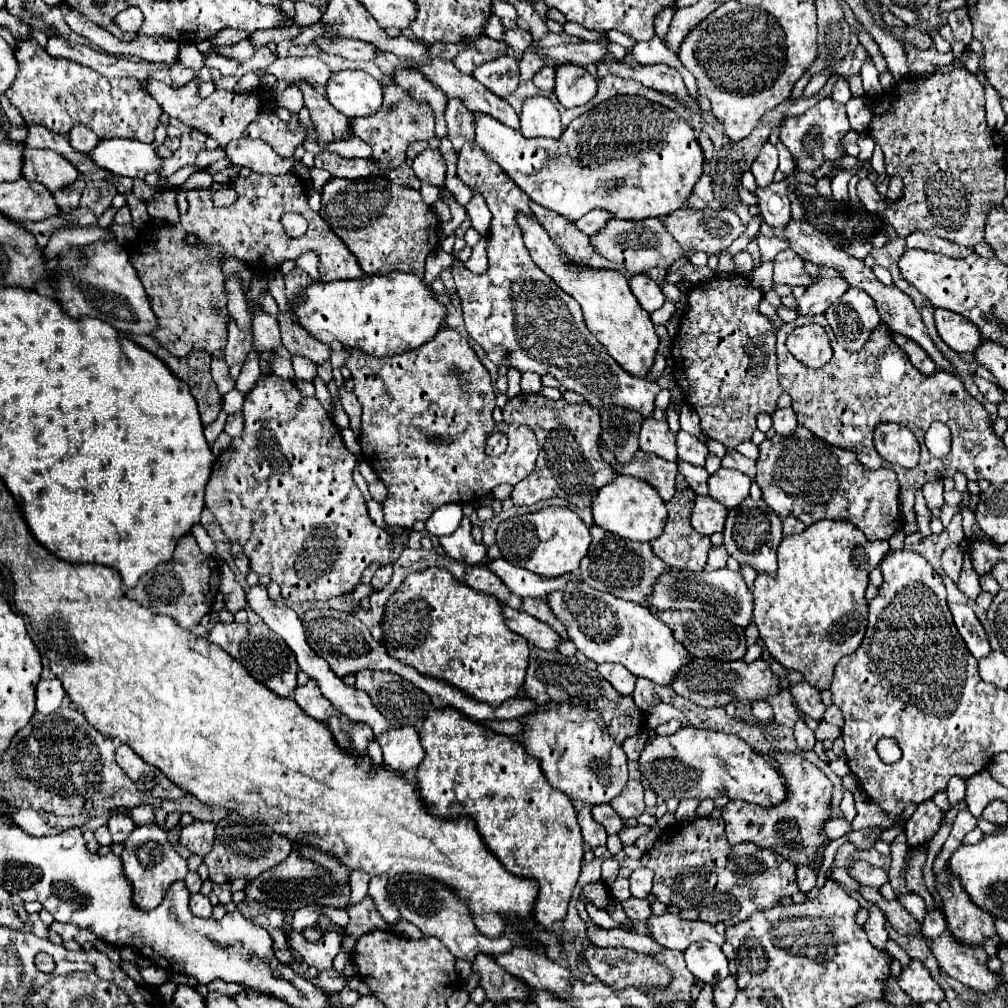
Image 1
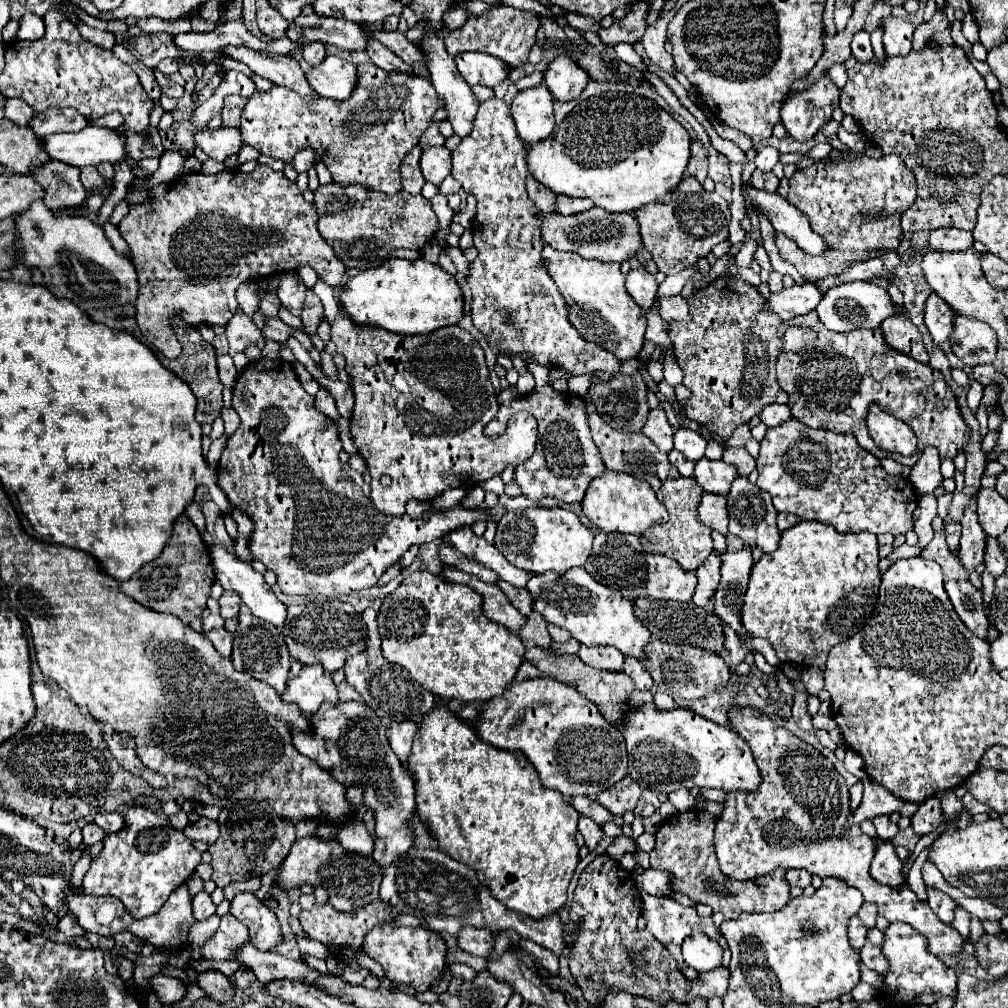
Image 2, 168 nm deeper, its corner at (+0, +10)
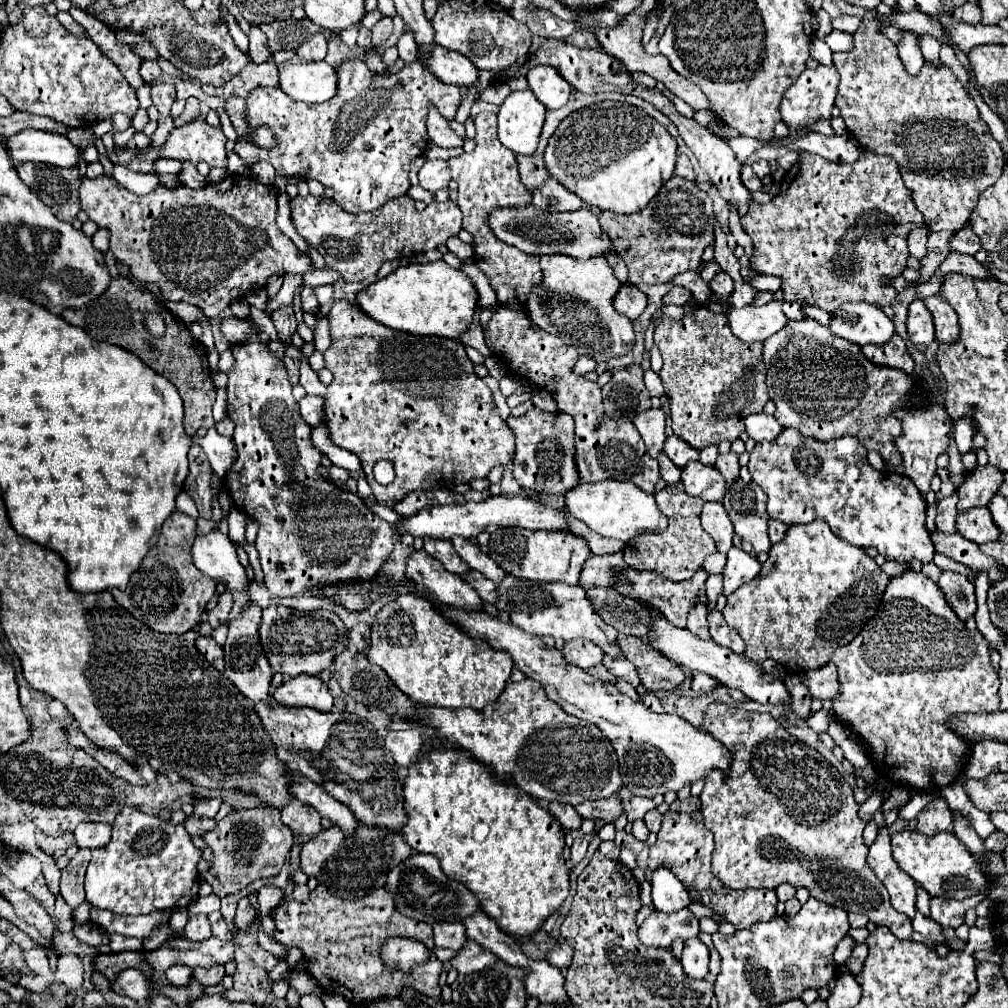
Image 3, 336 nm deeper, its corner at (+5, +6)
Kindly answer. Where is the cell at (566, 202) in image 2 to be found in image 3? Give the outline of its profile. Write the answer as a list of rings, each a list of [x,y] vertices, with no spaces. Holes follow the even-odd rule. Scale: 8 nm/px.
[[[548,178],[538,190],[532,192],[532,204],[546,212],[566,212],[566,210],[580,210],[582,200],[568,192],[562,184],[554,178]]]

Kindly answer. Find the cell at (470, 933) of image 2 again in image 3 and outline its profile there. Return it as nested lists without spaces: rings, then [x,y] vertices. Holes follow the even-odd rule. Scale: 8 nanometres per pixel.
[[[450,922],[434,924],[434,944],[438,948],[452,948],[454,952],[458,952],[466,942],[468,936],[464,924],[450,924]]]

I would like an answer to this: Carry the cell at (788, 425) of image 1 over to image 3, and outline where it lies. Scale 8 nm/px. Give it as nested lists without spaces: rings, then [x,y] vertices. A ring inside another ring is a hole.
[[[750,414],[746,416],[746,432],[750,438],[754,438],[756,442],[762,440],[774,440],[784,428],[774,420],[774,416],[770,414]]]

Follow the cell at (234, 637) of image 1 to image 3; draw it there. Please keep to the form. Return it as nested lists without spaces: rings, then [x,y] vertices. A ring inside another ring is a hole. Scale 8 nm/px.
[[[202,636],[202,638],[196,640],[196,646],[198,646],[200,654],[204,654],[210,664],[214,664],[220,672],[224,672],[224,652],[222,652],[222,648],[214,642],[214,638]]]

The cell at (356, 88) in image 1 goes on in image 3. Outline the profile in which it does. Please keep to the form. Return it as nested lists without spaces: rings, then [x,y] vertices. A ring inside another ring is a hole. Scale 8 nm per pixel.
[[[324,60],[290,64],[280,70],[280,88],[290,98],[306,104],[326,102],[338,90],[338,76]]]

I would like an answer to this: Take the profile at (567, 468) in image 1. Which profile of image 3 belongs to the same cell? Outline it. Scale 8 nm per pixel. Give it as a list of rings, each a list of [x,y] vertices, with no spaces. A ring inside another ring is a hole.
[[[540,408],[528,410],[524,416],[506,420],[516,434],[514,478],[524,490],[538,490],[548,496],[562,496],[578,486],[578,466],[574,464],[574,420],[564,412],[546,412]]]

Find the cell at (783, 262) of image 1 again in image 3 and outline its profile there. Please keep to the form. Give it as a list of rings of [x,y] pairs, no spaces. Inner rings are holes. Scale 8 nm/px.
[[[864,152],[854,164],[836,164],[822,156],[806,154],[794,164],[782,184],[780,192],[768,204],[752,204],[742,218],[742,228],[750,234],[756,256],[752,268],[758,274],[772,274],[782,278],[786,302],[808,302],[826,312],[834,312],[844,302],[870,302],[878,308],[892,304],[896,290],[886,286],[884,278],[900,276],[906,268],[908,248],[906,236],[912,228],[922,226],[922,214],[916,210],[910,190],[904,186],[898,164],[890,156]]]

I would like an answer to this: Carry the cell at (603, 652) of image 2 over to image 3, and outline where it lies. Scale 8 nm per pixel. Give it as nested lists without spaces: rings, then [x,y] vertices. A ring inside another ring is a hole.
[[[586,640],[566,642],[562,654],[564,654],[564,658],[566,658],[568,664],[574,664],[574,666],[578,666],[582,670],[588,670],[592,666],[598,666],[604,660],[602,648],[598,648],[592,642],[586,642]]]

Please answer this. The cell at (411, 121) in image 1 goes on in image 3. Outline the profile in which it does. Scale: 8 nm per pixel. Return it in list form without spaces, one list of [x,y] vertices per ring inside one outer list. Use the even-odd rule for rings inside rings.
[[[348,60],[340,64],[336,72],[338,72],[338,92],[332,100],[322,104],[296,102],[290,96],[286,96],[286,92],[282,92],[280,88],[270,88],[270,86],[254,88],[246,98],[246,120],[250,124],[250,130],[256,130],[262,124],[268,126],[274,132],[278,144],[272,150],[262,150],[248,138],[240,138],[236,142],[234,152],[248,166],[254,160],[268,160],[280,176],[286,178],[298,176],[302,180],[314,178],[334,190],[334,198],[344,210],[358,214],[358,212],[376,210],[388,200],[408,192],[410,188],[408,166],[412,158],[424,154],[428,146],[428,134],[426,134],[428,104],[434,104],[446,120],[452,120],[460,104],[460,90],[450,84],[442,84],[442,80],[438,80],[420,62],[406,64],[396,74],[374,76],[374,72],[370,72],[362,60]]]

